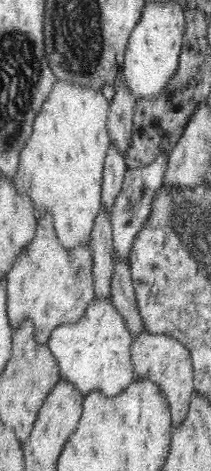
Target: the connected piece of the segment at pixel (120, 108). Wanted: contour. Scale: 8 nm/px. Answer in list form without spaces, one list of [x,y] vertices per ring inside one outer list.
[[[119,79],[115,84],[114,98],[109,103],[106,124],[110,143],[114,143],[123,156],[131,145],[135,107],[136,98],[131,95],[124,80]]]

